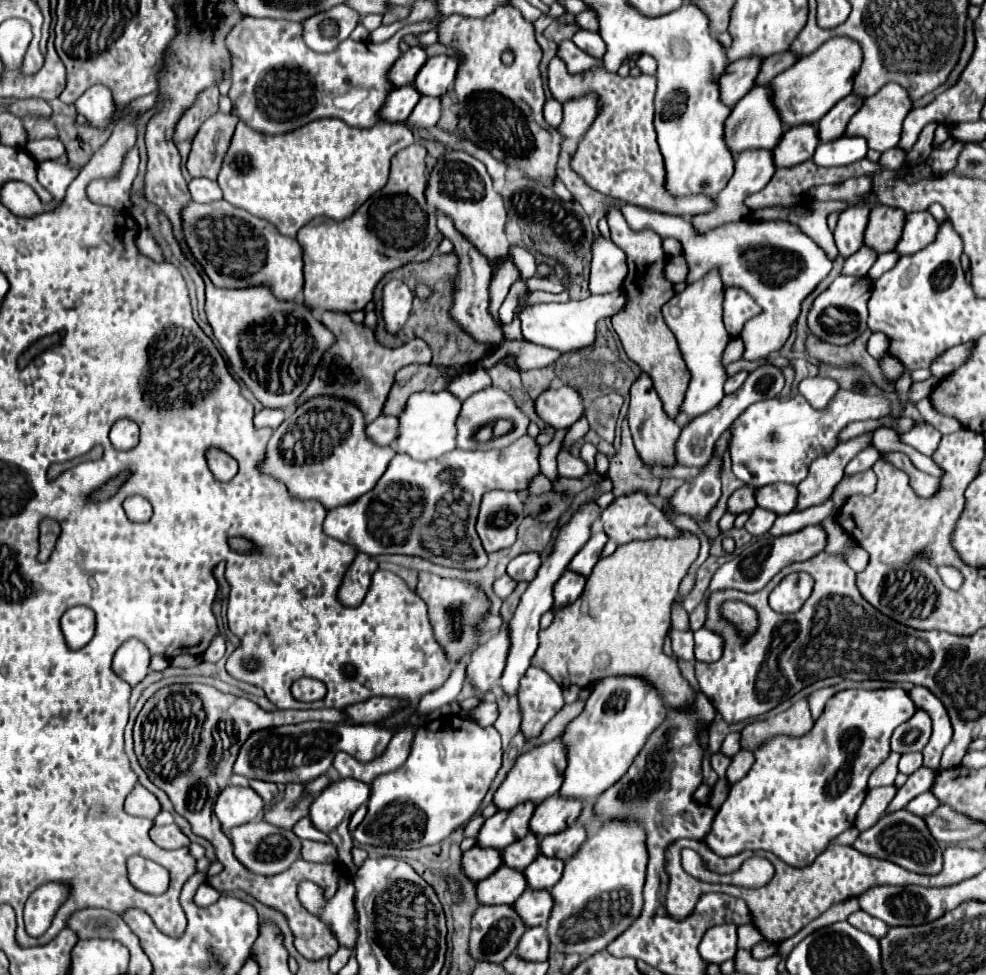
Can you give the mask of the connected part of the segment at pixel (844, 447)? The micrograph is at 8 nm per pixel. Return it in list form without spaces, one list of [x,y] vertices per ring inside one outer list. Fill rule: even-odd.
[[[864,434],[858,438],[852,438],[848,442],[840,442],[836,446],[836,450],[832,450],[832,454],[828,456],[820,456],[812,462],[808,476],[798,484],[798,510],[816,506],[820,502],[824,502],[834,486],[840,482],[840,478],[844,476],[844,468],[846,464],[866,446],[872,444],[872,434]]]

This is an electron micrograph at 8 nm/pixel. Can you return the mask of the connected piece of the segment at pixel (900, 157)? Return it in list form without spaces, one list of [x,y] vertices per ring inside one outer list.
[[[894,148],[894,150],[886,150],[880,158],[880,164],[886,166],[886,168],[900,168],[906,160],[906,152],[900,150],[900,148]]]

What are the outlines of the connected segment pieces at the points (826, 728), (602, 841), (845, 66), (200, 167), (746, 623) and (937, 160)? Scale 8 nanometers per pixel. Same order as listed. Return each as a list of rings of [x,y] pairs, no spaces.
[[[902,688],[882,690],[842,690],[834,694],[816,720],[814,728],[802,738],[776,736],[756,750],[756,762],[750,772],[730,786],[726,802],[720,806],[710,834],[704,842],[718,856],[736,856],[744,850],[768,850],[790,866],[802,868],[814,862],[824,848],[854,824],[860,804],[866,796],[866,782],[872,770],[890,754],[890,736],[894,728],[910,720],[916,712],[914,702]]]
[[[608,820],[602,822],[598,832],[590,836],[584,846],[566,862],[564,874],[560,882],[550,890],[554,898],[554,908],[548,920],[548,938],[554,950],[564,954],[580,954],[588,958],[616,940],[638,916],[642,910],[642,886],[646,878],[646,864],[648,864],[648,850],[646,850],[646,834],[640,822],[628,820]]]
[[[836,36],[824,42],[816,52],[802,56],[792,68],[778,74],[772,86],[774,104],[786,128],[794,124],[816,124],[832,106],[852,92],[852,82],[862,66],[862,48],[854,38]]]
[[[216,112],[200,126],[186,162],[186,168],[192,178],[204,176],[216,180],[236,124],[238,124],[236,116]]]
[[[724,602],[720,608],[720,616],[734,624],[744,638],[750,638],[756,632],[758,614],[744,602]]]
[[[954,142],[954,146],[950,150],[934,150],[928,158],[928,164],[930,168],[936,172],[936,174],[942,174],[946,170],[952,170],[956,166],[956,158],[960,154],[960,150],[964,148],[964,142]]]

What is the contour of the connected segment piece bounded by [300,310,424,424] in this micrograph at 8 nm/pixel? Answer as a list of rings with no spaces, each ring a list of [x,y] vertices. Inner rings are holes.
[[[328,310],[328,312],[322,312],[320,320],[334,332],[336,344],[330,348],[328,354],[324,354],[312,382],[308,384],[300,400],[308,400],[318,394],[348,398],[350,402],[356,402],[360,406],[360,410],[366,416],[366,422],[370,424],[382,414],[382,408],[394,384],[396,372],[408,364],[420,362],[420,346],[424,344],[404,344],[400,348],[384,348],[376,342],[374,328],[352,322],[350,314],[344,314],[344,312]]]

